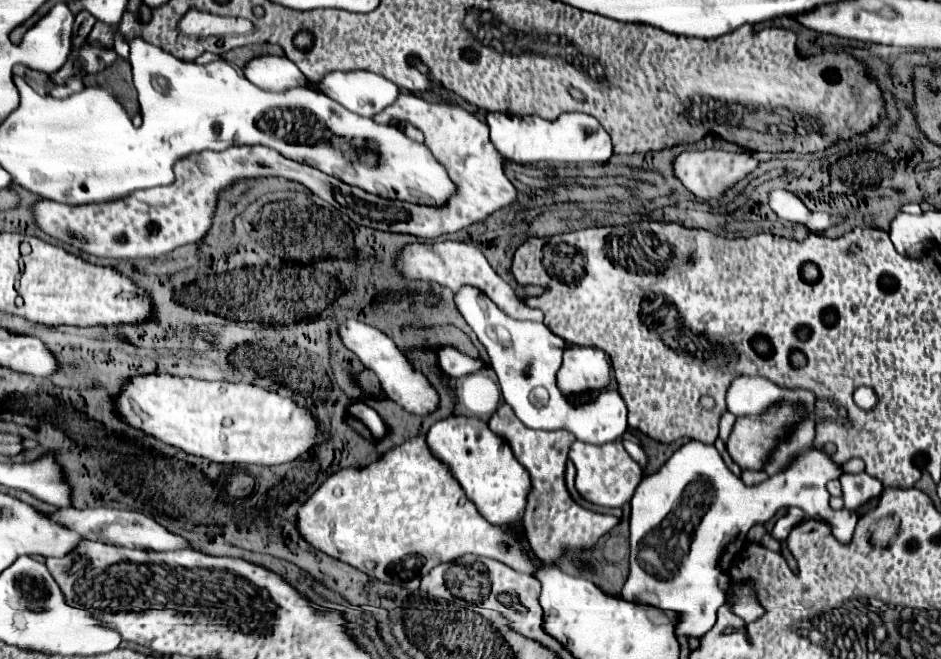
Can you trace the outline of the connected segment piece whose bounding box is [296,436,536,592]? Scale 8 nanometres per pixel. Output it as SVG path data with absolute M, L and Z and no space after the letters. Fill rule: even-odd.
M424 436L412 438L402 446L384 452L378 460L364 468L346 468L328 476L328 480L324 480L324 484L320 484L320 488L298 508L296 528L300 532L300 538L310 548L324 552L326 556L332 556L354 568L358 568L358 562L370 562L372 568L364 574L412 592L418 590L420 576L428 574L438 564L452 562L464 554L494 558L514 568L516 572L532 574L536 570L536 560L532 558L528 548L524 548L524 544L506 534L504 528L486 522L476 510L476 506L468 502L464 490L452 478L450 470L430 454ZM334 488L340 488L342 494L336 496Z

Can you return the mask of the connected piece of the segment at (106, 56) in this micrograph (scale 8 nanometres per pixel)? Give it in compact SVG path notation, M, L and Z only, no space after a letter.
M84 44L80 50L74 50L70 54L70 58L72 56L82 60L82 66L84 66L86 72L100 72L100 70L104 70L106 66L110 66L118 58L114 50L104 50L100 46L94 48L94 46L88 46L88 44Z

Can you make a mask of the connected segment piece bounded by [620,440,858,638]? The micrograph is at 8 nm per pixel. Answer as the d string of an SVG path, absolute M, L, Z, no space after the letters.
M694 440L686 442L670 456L670 460L658 472L642 478L642 482L634 492L630 516L630 574L620 596L624 596L624 600L636 600L660 608L666 614L674 614L678 618L676 622L678 636L696 636L696 638L704 636L708 628L714 626L716 610L724 602L724 592L718 586L720 576L718 560L724 548L736 538L746 538L752 526L768 522L780 508L796 506L804 510L808 518L828 522L838 542L850 544L858 514L850 512L848 508L832 510L828 504L830 494L826 490L826 482L838 478L840 474L842 468L836 462L832 462L830 456L812 448L800 454L780 474L768 478L762 484L746 486L740 478L734 478L734 474L726 468L718 450L712 444Z

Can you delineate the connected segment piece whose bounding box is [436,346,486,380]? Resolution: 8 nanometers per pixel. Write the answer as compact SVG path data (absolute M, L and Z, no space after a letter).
M442 346L438 352L438 362L440 362L440 368L452 376L454 380L456 378L462 378L462 376L468 376L468 374L474 374L482 368L486 368L486 364L480 360L480 358L472 358L468 354L462 354L460 350L452 348L452 346Z

